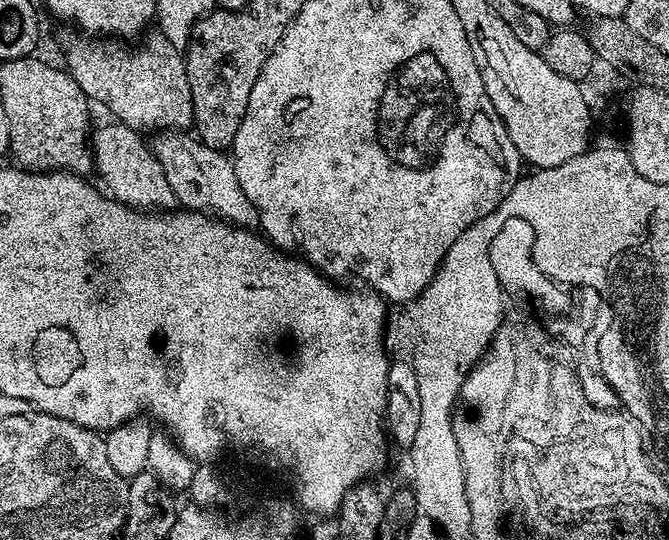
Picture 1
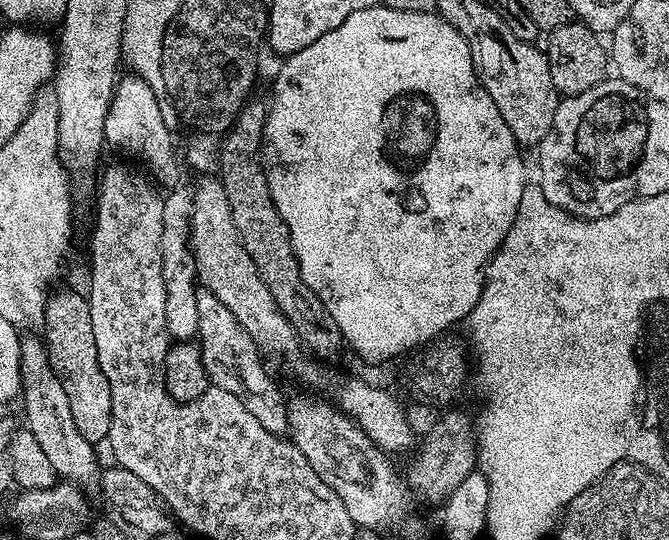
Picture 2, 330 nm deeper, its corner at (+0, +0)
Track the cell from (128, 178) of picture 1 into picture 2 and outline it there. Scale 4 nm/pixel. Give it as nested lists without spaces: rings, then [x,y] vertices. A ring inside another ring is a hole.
[[[200,290],[197,291],[196,298],[198,302],[196,336],[202,354],[202,366],[206,366],[209,381],[215,387],[234,394],[238,398],[238,402],[242,402],[242,406],[246,406],[246,410],[250,410],[250,414],[254,414],[254,418],[258,418],[258,422],[262,422],[262,426],[266,426],[266,430],[277,434],[287,433],[288,400],[286,395],[284,396],[283,390],[276,385],[275,378],[264,369],[265,361],[262,359],[260,351],[256,349],[254,338],[250,338],[250,334],[246,334],[246,330],[242,330],[238,318],[234,318],[234,314],[230,314],[230,310],[226,310],[226,306],[222,306],[222,302],[218,302],[218,298],[214,298],[214,294]]]

